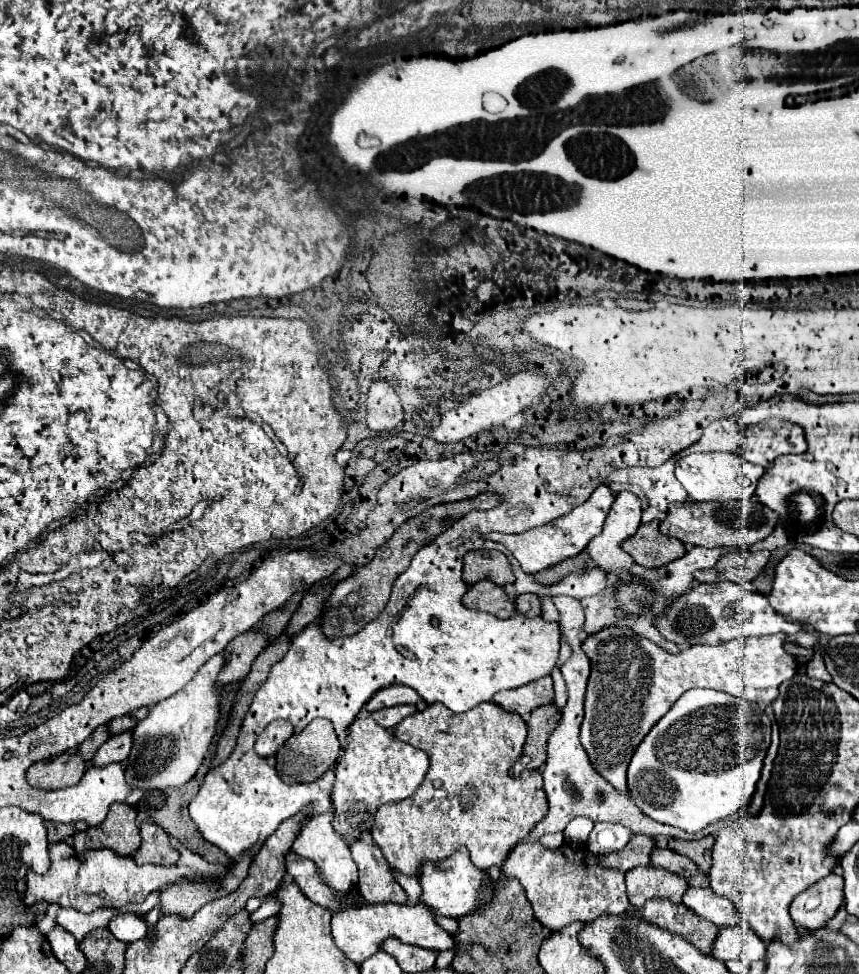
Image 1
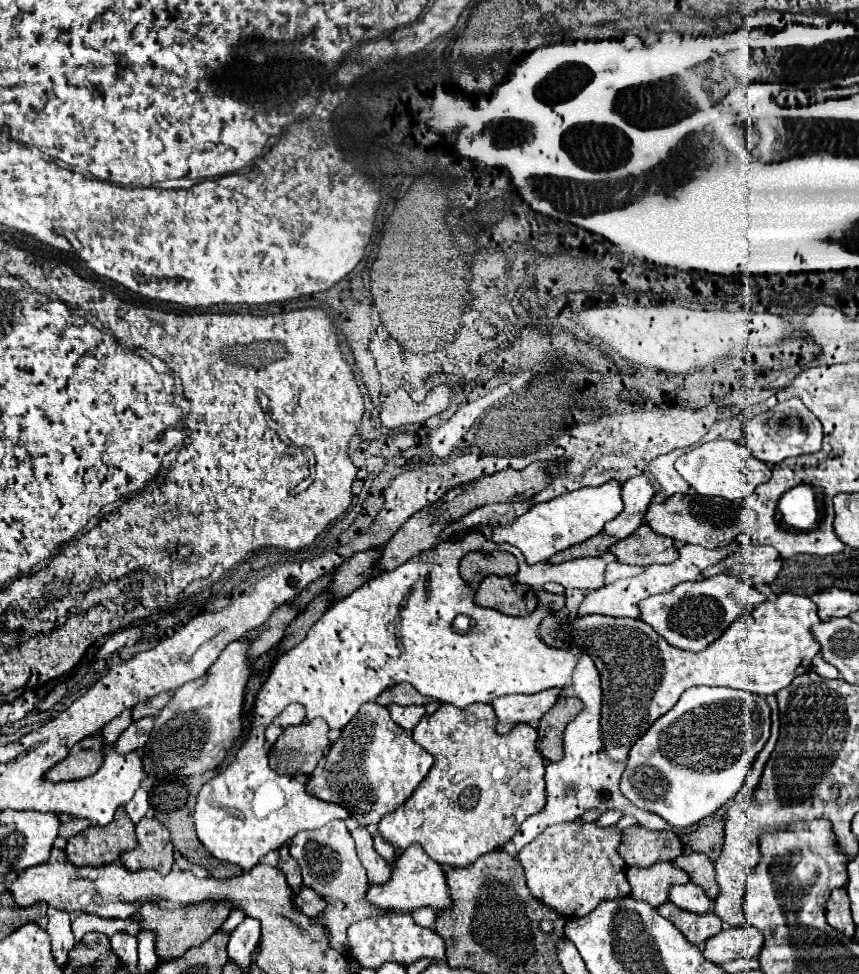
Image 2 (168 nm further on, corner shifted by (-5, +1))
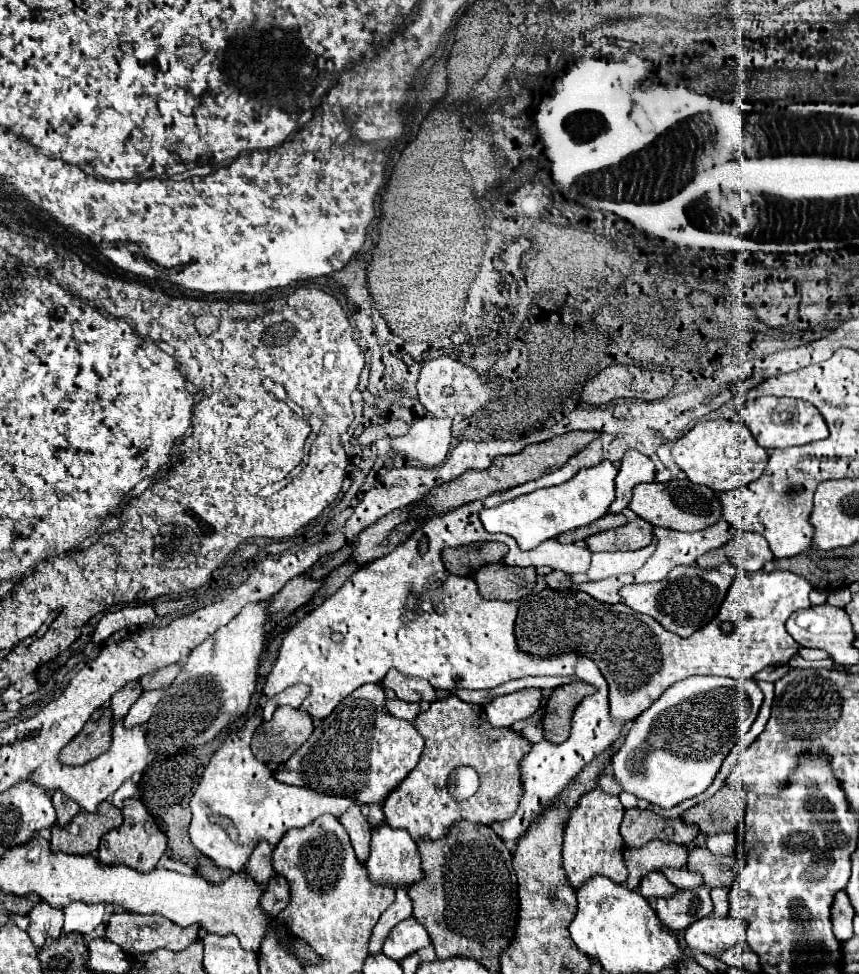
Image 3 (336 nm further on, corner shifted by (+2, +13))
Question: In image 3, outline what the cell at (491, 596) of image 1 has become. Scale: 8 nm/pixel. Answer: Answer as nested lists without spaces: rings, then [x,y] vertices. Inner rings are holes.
[[[503,562],[477,570],[475,582],[485,600],[519,600],[535,588],[535,568],[511,568]]]

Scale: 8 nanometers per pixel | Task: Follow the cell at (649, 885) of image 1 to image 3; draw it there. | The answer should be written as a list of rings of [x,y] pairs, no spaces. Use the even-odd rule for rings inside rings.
[[[653,840],[643,848],[625,848],[623,860],[629,872],[625,884],[629,890],[637,890],[641,878],[653,870],[683,868],[687,862],[687,846]]]

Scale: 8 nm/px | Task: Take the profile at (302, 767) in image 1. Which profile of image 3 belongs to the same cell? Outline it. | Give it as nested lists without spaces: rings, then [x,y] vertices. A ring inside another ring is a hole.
[[[281,706],[269,722],[263,722],[251,740],[253,754],[265,764],[287,762],[311,736],[313,718],[305,710]]]

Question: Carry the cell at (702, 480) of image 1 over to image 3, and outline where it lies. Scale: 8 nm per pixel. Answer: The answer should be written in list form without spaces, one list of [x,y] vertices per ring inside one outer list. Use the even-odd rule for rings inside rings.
[[[741,416],[731,420],[707,420],[699,422],[693,430],[683,434],[671,448],[675,464],[687,474],[693,484],[709,486],[715,492],[727,492],[733,488],[747,486],[757,480],[767,466],[767,452],[755,440]]]

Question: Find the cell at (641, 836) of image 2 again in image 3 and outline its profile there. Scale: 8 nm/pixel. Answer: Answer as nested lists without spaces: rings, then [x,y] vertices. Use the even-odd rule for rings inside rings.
[[[631,808],[625,810],[623,822],[621,822],[621,836],[625,840],[625,846],[629,848],[641,848],[651,840],[695,840],[699,834],[697,826],[685,826],[681,820],[661,818],[649,810]]]

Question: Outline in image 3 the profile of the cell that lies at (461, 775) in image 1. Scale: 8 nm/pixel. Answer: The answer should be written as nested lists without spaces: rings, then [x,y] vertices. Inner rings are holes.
[[[455,694],[435,700],[427,712],[415,718],[413,726],[425,738],[425,748],[415,770],[383,802],[385,822],[391,828],[403,828],[415,840],[427,836],[439,840],[461,820],[491,826],[515,814],[525,792],[521,786],[521,758],[533,746],[527,738],[513,728],[491,726],[483,706],[463,702]],[[457,766],[471,766],[479,774],[479,790],[467,800],[457,800],[447,790],[447,780]]]

